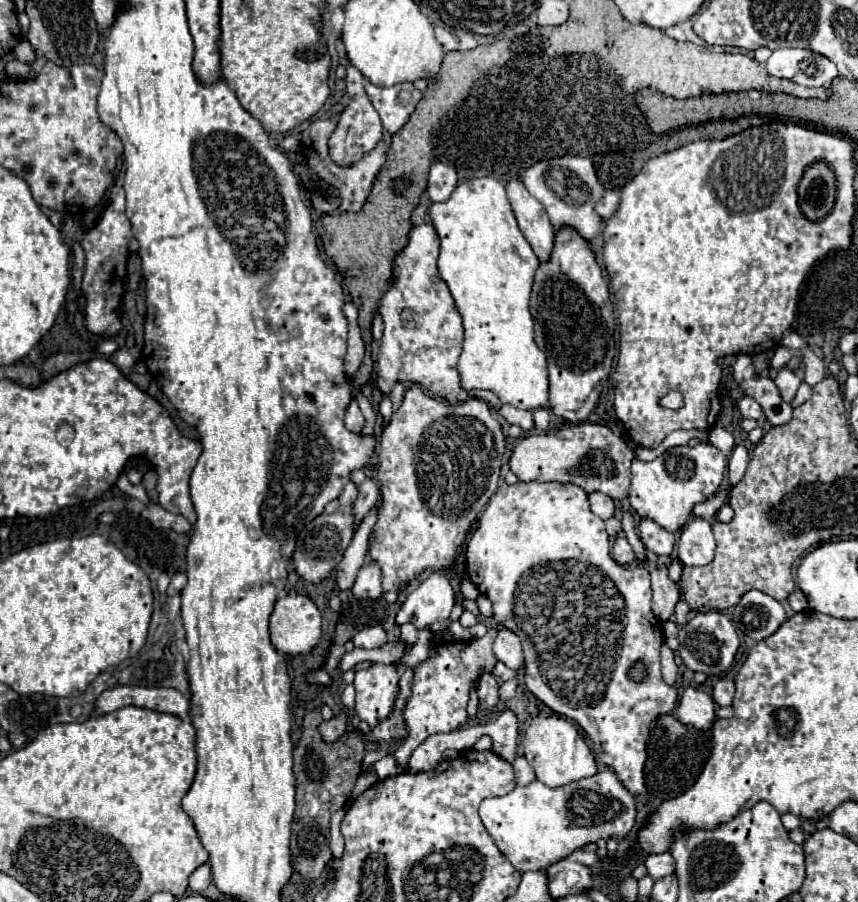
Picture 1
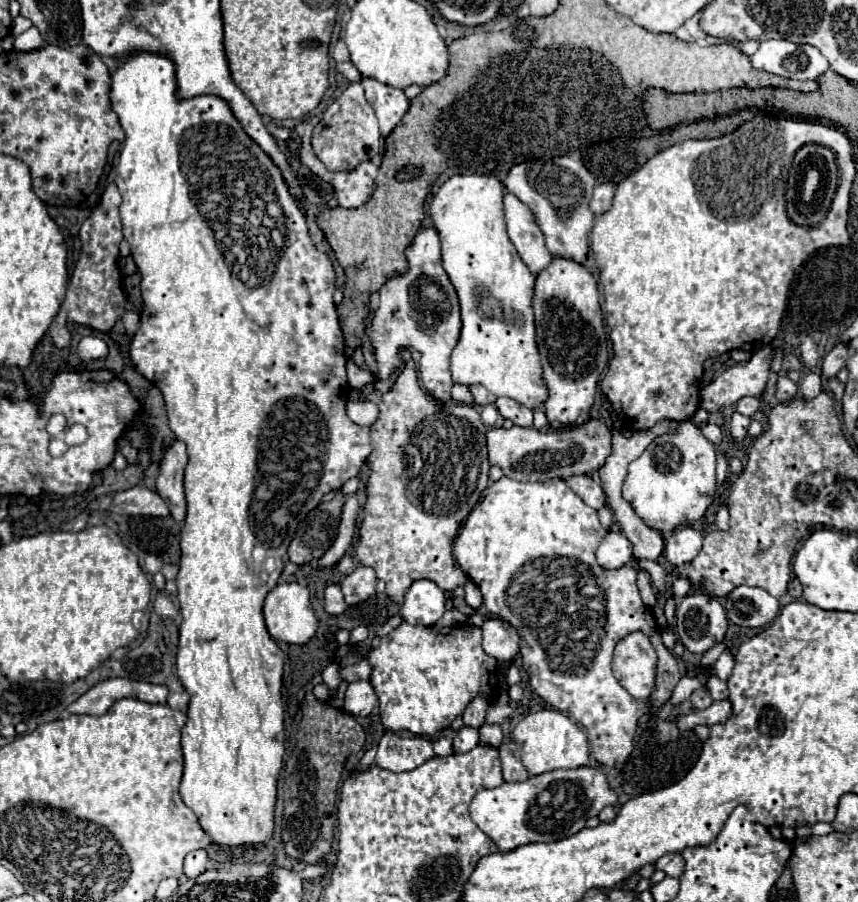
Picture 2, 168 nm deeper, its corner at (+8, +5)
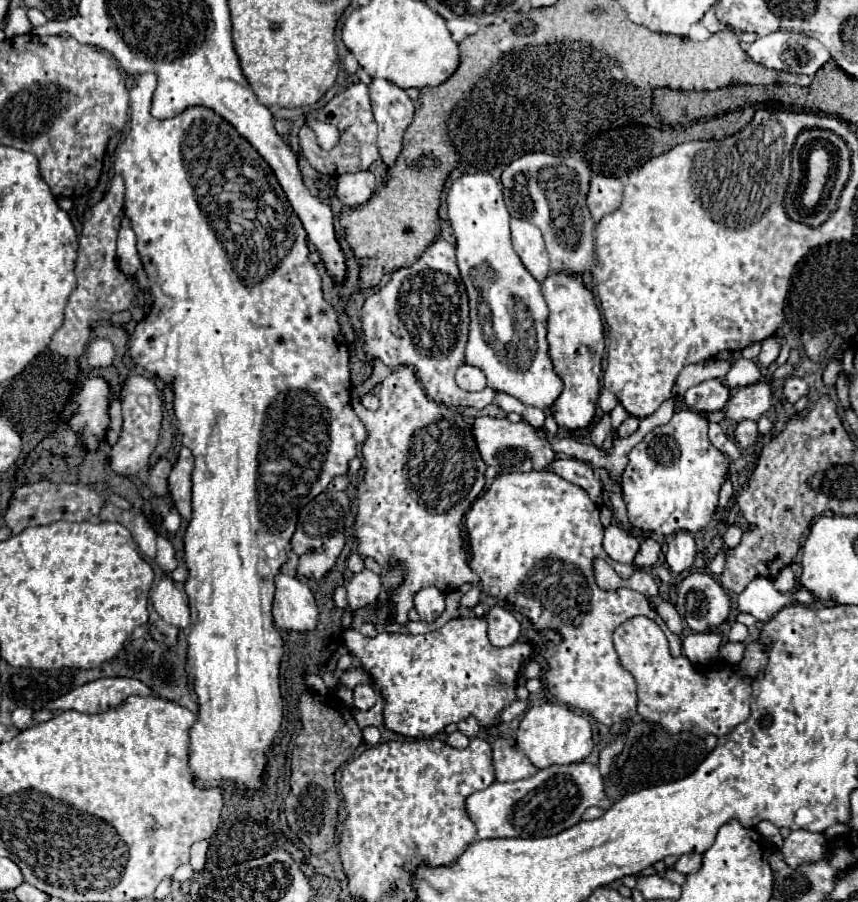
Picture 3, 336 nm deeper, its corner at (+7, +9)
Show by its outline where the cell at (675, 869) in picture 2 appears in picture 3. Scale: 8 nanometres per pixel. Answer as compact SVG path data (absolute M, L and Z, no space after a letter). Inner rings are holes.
M687 853L687 855L681 855L681 857L677 859L677 863L675 863L673 869L679 871L679 873L683 873L683 875L687 875L687 873L697 871L699 865L701 865L701 855L697 855L697 853Z

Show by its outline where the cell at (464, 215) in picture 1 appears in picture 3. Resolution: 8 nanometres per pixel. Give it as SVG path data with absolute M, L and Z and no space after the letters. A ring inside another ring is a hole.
M475 173L475 175L461 175L457 181L453 181L449 193L447 193L447 213L449 213L449 223L451 223L451 229L453 229L453 235L455 235L455 251L457 251L457 267L461 271L461 279L467 287L467 297L469 297L469 317L471 317L471 323L469 323L469 339L467 339L467 347L465 347L465 365L473 365L477 369L481 369L485 375L487 375L487 387L495 389L495 391L503 391L503 393L509 393L513 395L515 399L519 399L521 403L527 403L527 405L533 405L533 407L539 407L539 409L545 409L549 407L559 395L561 395L561 389L563 389L563 383L561 379L555 375L553 371L553 365L551 365L551 359L547 355L547 339L545 339L545 325L547 325L547 305L545 305L545 299L541 295L541 287L539 287L539 281L535 281L535 277L525 269L525 265L521 263L519 255L515 253L513 245L511 245L511 237L509 237L509 211L507 211L507 205L505 205L505 199L503 199L503 189L499 185L499 181L489 175L489 173ZM487 273L493 275L493 279L487 283Z

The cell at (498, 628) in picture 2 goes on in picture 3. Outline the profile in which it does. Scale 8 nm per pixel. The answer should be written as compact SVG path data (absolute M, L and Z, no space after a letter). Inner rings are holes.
M493 607L487 615L485 615L487 623L489 623L489 641L495 647L507 647L513 645L519 639L519 621L517 617L505 609L505 607Z

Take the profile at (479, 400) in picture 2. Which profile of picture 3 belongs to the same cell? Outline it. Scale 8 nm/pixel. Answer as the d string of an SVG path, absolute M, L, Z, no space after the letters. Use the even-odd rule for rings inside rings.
M437 237L411 267L393 271L389 283L381 287L379 293L367 297L361 309L361 323L369 355L389 367L411 363L433 401L477 409L493 403L493 389L483 389L479 403L477 393L467 393L455 383L455 371L463 363L469 309L453 243Z

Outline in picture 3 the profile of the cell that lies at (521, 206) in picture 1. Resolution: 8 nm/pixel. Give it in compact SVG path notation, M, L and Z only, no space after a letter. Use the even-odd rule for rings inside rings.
M511 219L511 239L513 239L513 249L521 257L527 271L537 281L543 281L551 269L549 269L549 255L543 245L539 229L523 219Z

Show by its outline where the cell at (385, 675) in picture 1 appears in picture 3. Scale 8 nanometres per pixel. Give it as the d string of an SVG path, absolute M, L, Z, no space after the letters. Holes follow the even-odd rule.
M361 683L353 689L353 707L355 709L361 709L361 711L367 711L375 705L377 701L377 695L375 695L375 689L373 685L369 683Z

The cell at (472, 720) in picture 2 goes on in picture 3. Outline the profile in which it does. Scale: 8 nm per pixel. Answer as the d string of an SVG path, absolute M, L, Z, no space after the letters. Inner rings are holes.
M467 717L467 719L459 721L459 731L473 739L477 735L477 731L479 731L479 721L475 717Z

